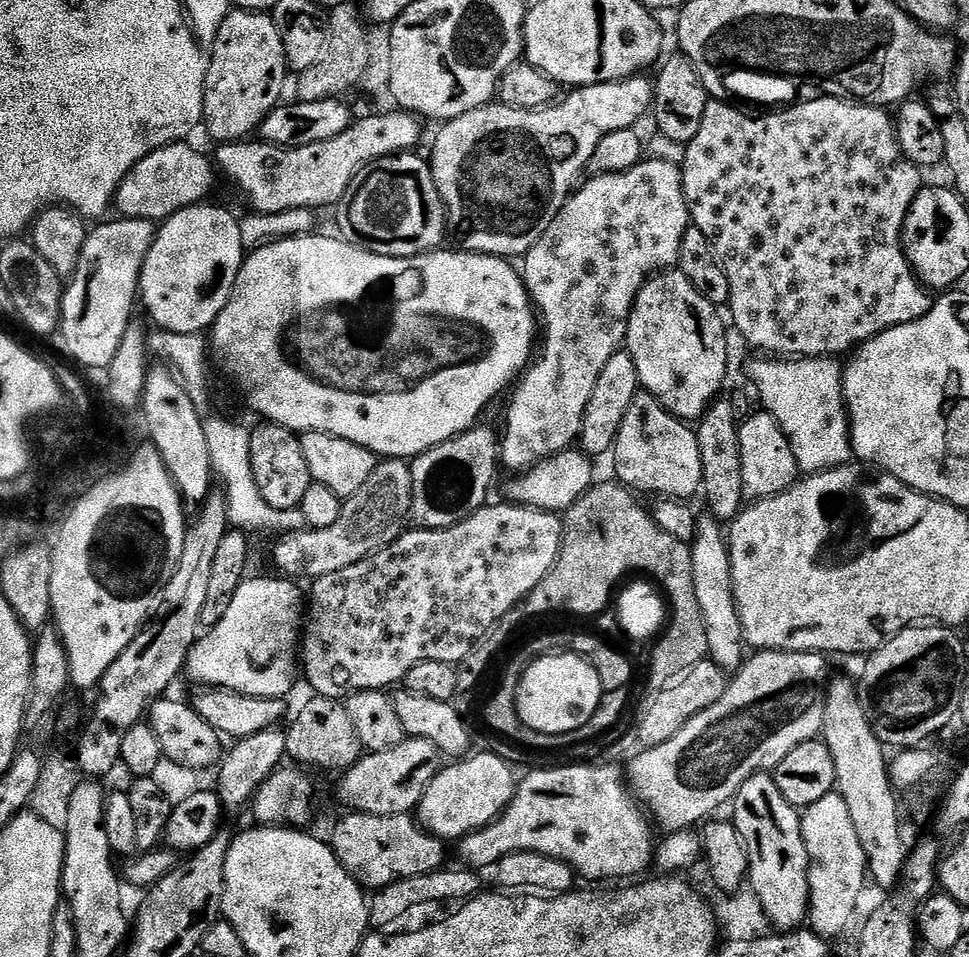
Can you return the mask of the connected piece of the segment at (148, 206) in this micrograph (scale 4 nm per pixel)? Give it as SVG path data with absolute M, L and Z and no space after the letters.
M188 142L168 144L137 162L118 186L115 211L120 211L117 213L129 220L163 222L175 212L207 201L212 192L212 183L218 180L218 172L209 157L207 160L190 145Z

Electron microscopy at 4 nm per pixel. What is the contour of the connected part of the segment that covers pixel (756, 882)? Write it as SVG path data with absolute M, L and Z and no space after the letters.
M768 774L751 776L736 791L731 808L731 819L748 855L747 883L758 896L769 925L776 930L799 929L808 919L808 855L800 829L801 813L782 798Z

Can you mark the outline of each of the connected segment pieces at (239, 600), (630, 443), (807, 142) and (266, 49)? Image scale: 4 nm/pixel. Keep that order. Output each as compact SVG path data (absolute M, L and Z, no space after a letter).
M256 576L253 580L252 577L245 578L238 586L238 594L234 594L234 602L230 602L226 614L222 614L222 622L197 639L186 665L186 676L200 684L196 686L227 688L230 692L241 692L243 696L287 697L296 676L298 680L298 645L302 639L306 600L300 597L291 579L276 579L280 580L271 580L268 576Z
M637 392L630 402L616 435L615 456L619 483L637 493L657 492L660 498L687 501L692 498L688 496L700 492L702 454L698 454L695 431L685 421L671 416L649 392Z
M817 95L815 99L805 104L793 103L785 107L788 108L785 112L772 112L769 116L747 116L723 104L723 99L709 99L706 114L702 114L702 126L698 126L698 134L694 134L684 149L680 173L691 223L712 243L712 253L726 274L726 282L730 282L727 307L732 308L732 324L750 347L760 351L757 353L772 358L840 358L843 352L851 353L871 336L922 318L934 303L933 297L928 297L931 296L929 289L921 284L909 266L904 244L900 241L906 214L922 187L922 172L902 154L896 141L893 117L889 113L887 116L883 107L839 100L837 96Z
M229 11L212 47L212 61L204 83L203 127L208 127L216 142L240 142L251 137L281 103L287 76L290 69L286 50L271 15Z

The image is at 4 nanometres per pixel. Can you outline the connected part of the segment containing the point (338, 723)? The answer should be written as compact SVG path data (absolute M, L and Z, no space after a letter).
M313 695L311 699L297 710L292 725L286 728L287 759L309 769L351 768L360 761L362 749L358 734L354 730L354 722L350 722L347 707L341 701L331 700L325 696Z

